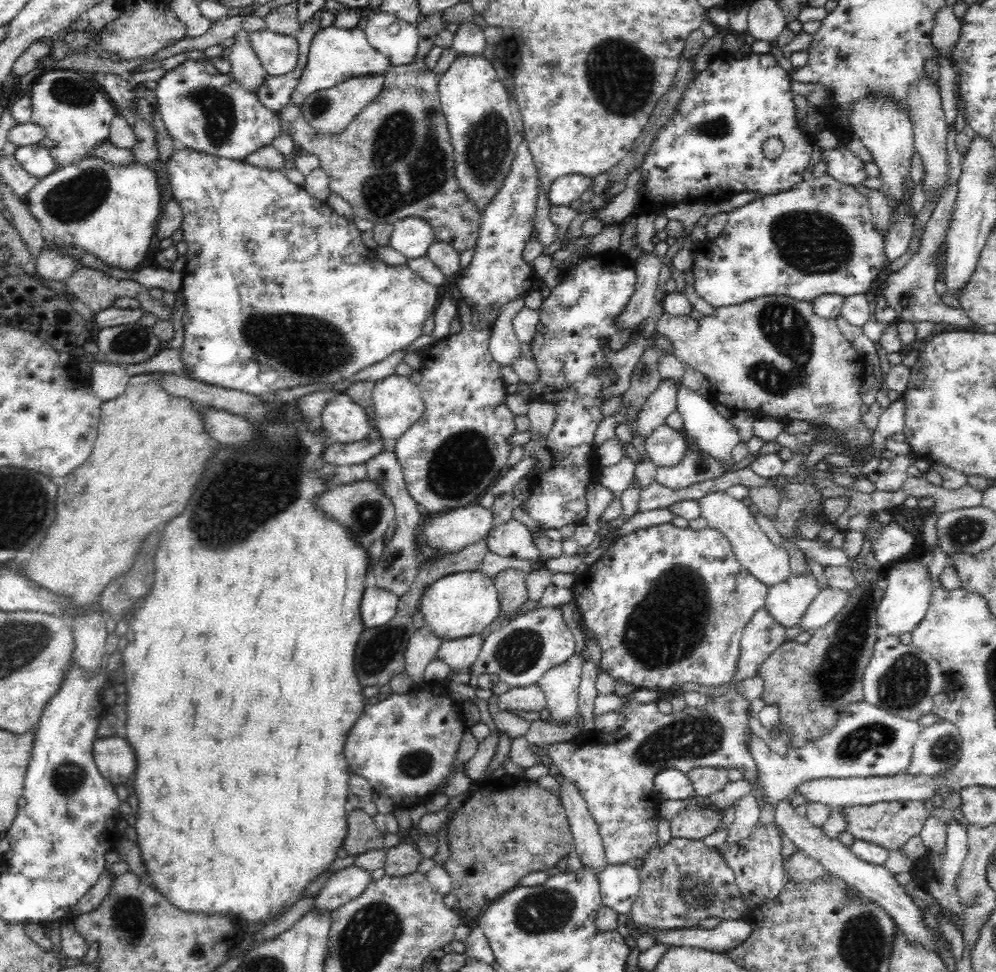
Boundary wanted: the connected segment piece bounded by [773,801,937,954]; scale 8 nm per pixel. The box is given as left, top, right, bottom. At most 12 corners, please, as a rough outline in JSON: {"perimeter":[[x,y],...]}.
{"perimeter":[[773,806],[775,824],[812,859],[883,907],[908,941],[937,942],[884,865],[796,813]]}

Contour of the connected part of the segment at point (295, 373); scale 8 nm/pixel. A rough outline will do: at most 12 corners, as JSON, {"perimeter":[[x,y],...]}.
{"perimeter":[[176,145],[189,378],[338,384],[437,287],[285,172]]}

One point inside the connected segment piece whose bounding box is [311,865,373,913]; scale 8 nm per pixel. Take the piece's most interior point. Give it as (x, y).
(345, 885)

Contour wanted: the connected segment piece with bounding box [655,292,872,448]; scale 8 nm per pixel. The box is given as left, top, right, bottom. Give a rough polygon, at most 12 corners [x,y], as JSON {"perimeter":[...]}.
{"perimeter":[[764,295],[655,330],[755,419],[842,442],[869,367],[813,301]]}

